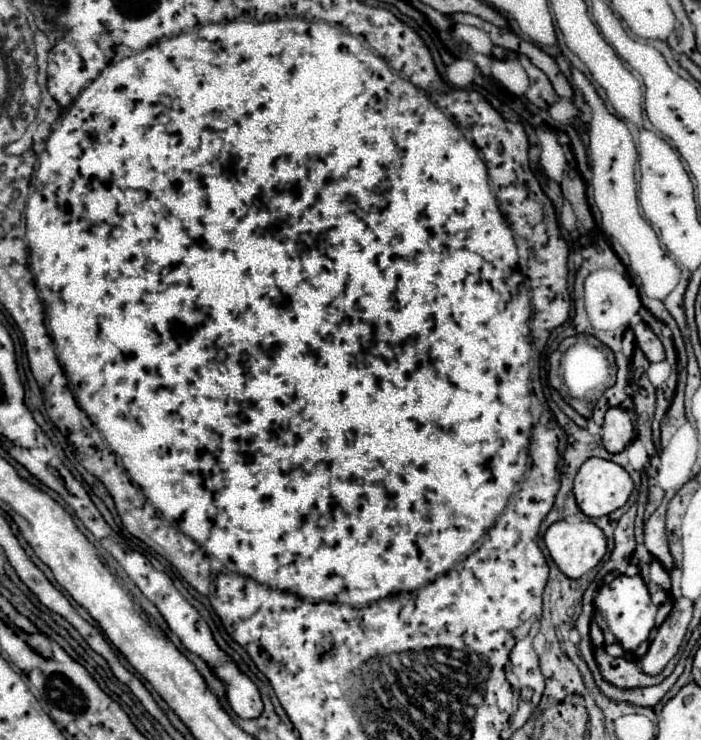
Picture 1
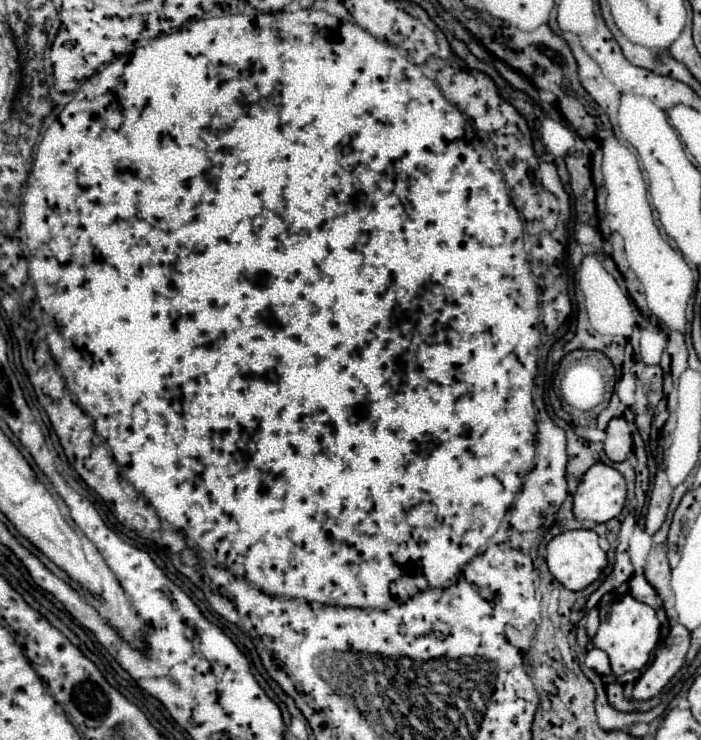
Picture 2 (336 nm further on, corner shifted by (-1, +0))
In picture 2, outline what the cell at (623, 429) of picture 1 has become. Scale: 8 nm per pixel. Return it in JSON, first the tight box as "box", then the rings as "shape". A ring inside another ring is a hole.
{"box":[604,417,632,461],"shape":[[[614,417],[606,427],[604,452],[610,461],[624,461],[632,449],[632,435],[624,417]]]}

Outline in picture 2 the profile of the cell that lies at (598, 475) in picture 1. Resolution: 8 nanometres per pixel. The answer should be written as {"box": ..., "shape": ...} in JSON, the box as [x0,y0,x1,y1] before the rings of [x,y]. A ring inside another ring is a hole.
{"box":[574,463,626,523],"shape":[[[594,463],[584,473],[584,477],[574,493],[574,516],[578,521],[588,519],[594,523],[606,523],[622,513],[624,501],[626,501],[626,481],[624,481],[622,473],[610,465]]]}

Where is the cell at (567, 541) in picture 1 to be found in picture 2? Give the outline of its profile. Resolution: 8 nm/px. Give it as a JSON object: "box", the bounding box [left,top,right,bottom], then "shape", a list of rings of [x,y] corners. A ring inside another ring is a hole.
{"box":[546,529,608,591],"shape":[[[576,529],[576,531],[564,531],[556,535],[548,547],[546,547],[546,561],[550,567],[550,573],[570,591],[582,591],[592,581],[596,581],[604,567],[608,565],[606,553],[598,545],[598,535],[590,529]]]}

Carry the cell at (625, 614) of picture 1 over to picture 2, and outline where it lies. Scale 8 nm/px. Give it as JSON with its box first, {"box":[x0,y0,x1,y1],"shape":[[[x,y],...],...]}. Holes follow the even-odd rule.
{"box":[592,593,660,675],"shape":[[[626,593],[606,607],[606,615],[604,607],[600,607],[600,627],[592,643],[594,647],[608,653],[614,675],[622,675],[626,671],[642,669],[648,663],[650,653],[658,643],[658,637],[660,637],[660,621],[656,617],[656,611],[650,605]]]}

